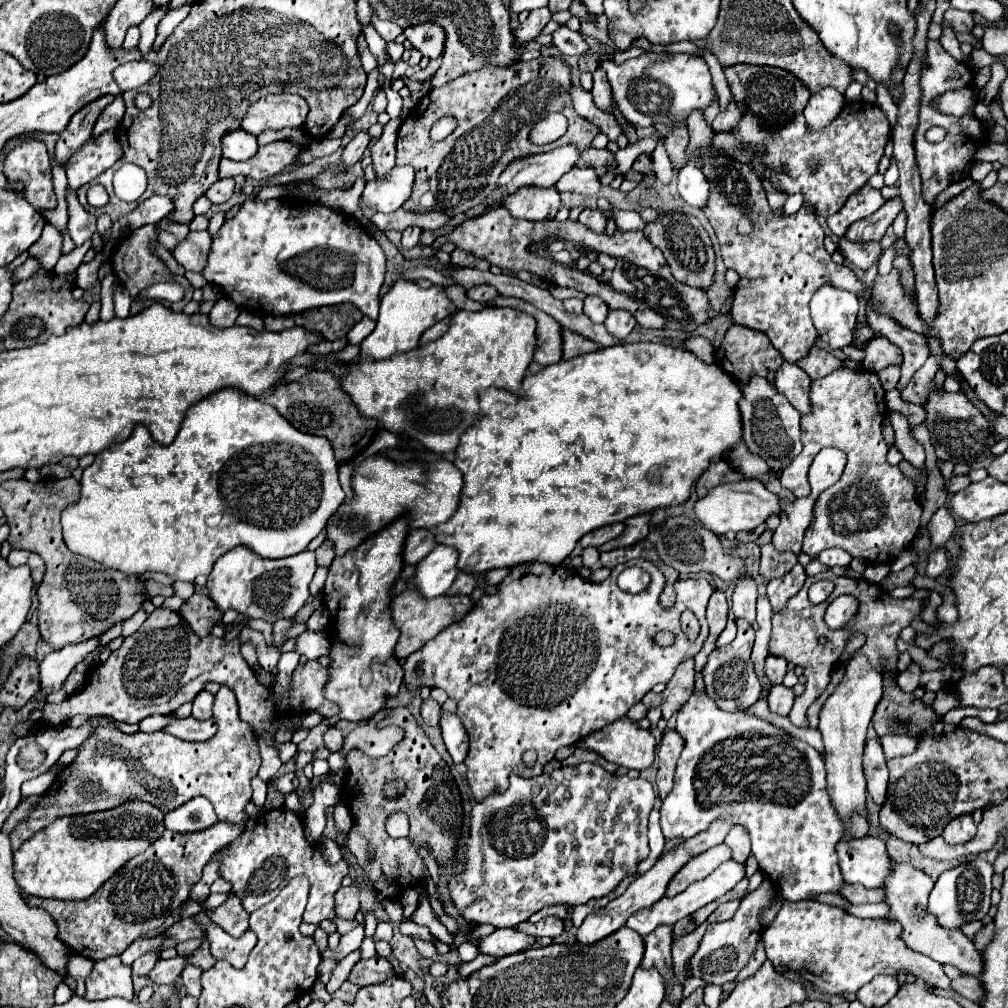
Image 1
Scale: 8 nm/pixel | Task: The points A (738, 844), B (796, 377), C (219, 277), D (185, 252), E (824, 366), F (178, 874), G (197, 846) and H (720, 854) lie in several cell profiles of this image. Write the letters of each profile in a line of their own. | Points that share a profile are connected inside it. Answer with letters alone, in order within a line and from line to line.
A
B
C
D
E
F G
H

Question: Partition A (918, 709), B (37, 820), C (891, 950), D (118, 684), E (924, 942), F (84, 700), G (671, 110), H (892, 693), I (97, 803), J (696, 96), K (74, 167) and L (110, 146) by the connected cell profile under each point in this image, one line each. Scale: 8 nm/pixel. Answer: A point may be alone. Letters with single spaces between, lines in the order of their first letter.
A H
B I
C
D F
E
G J
K L

